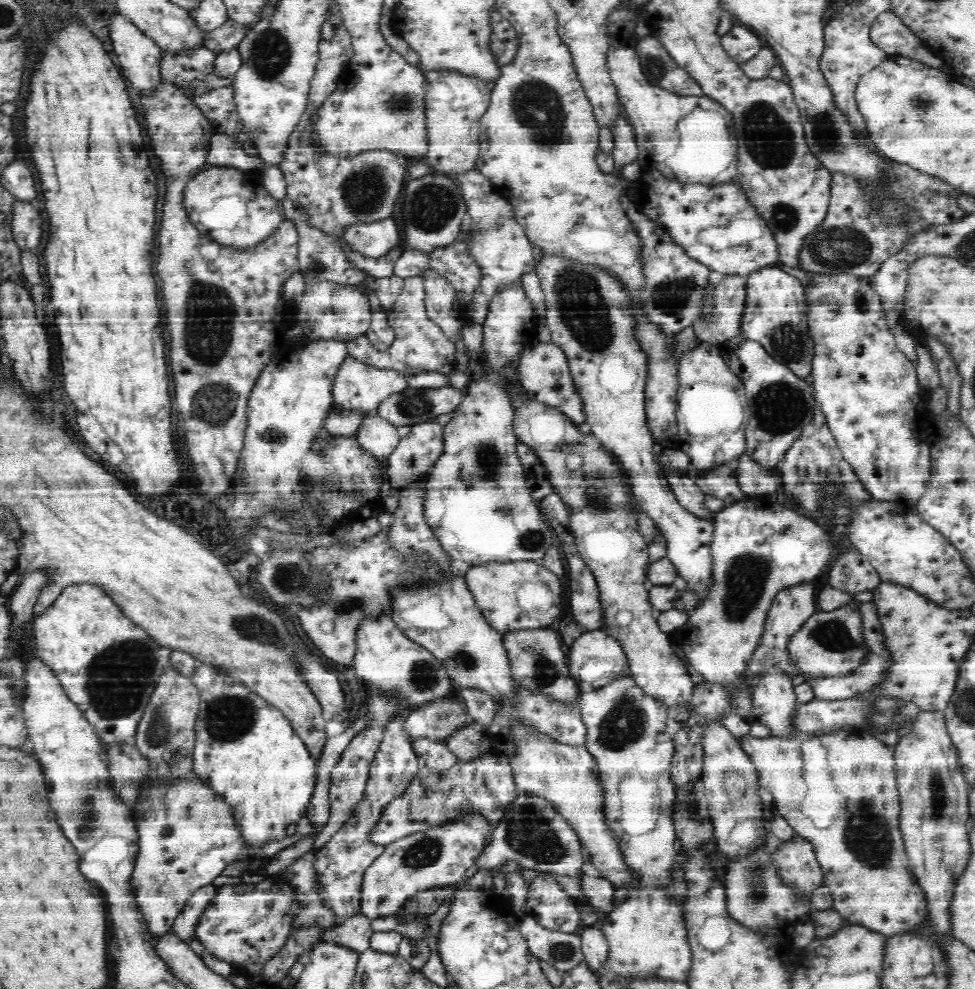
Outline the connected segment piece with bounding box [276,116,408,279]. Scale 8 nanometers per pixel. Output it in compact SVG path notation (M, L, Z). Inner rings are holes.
M303 116L298 125L292 131L286 150L282 152L280 160L276 162L277 167L282 171L287 184L287 197L297 200L308 211L311 224L326 231L337 238L342 250L346 253L352 265L366 271L372 279L390 278L394 275L395 262L404 251L403 246L396 246L384 256L384 258L366 257L357 250L350 249L344 242L344 228L354 225L367 225L373 222L380 222L392 218L398 200L403 195L404 180L406 180L407 157L396 154L391 150L366 150L358 154L338 155L328 152L319 142L313 131L313 122Z

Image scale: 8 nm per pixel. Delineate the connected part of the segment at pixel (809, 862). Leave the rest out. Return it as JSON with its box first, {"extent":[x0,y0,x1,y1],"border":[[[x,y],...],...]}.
{"extent":[770,832,825,899],"border":[[[794,832],[770,852],[776,875],[797,898],[812,899],[814,890],[825,886],[825,876],[817,859],[815,846],[805,836]]]}

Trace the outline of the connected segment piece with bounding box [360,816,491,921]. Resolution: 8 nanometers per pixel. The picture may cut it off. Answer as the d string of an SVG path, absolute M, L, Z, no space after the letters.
M474 816L450 826L416 832L387 844L384 852L363 874L360 913L371 921L398 915L404 902L416 892L462 884L466 871L476 862L476 854L484 850L490 838L491 830L486 820Z

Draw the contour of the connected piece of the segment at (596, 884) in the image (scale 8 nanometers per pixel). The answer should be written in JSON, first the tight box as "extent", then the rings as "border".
{"extent":[581,875,616,916],"border":[[[584,875],[581,878],[582,888],[585,899],[582,900],[587,906],[591,906],[595,912],[604,916],[615,910],[616,906],[616,888],[609,880],[604,877],[590,877]]]}

